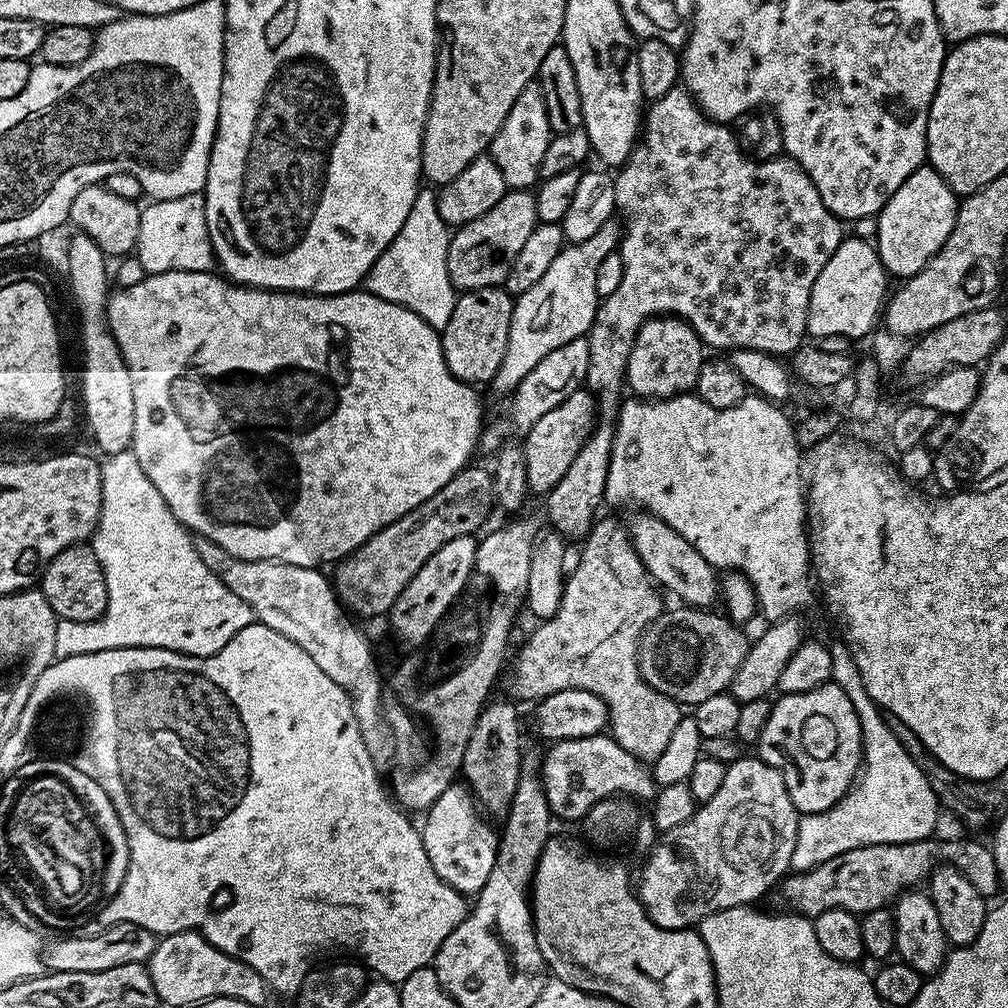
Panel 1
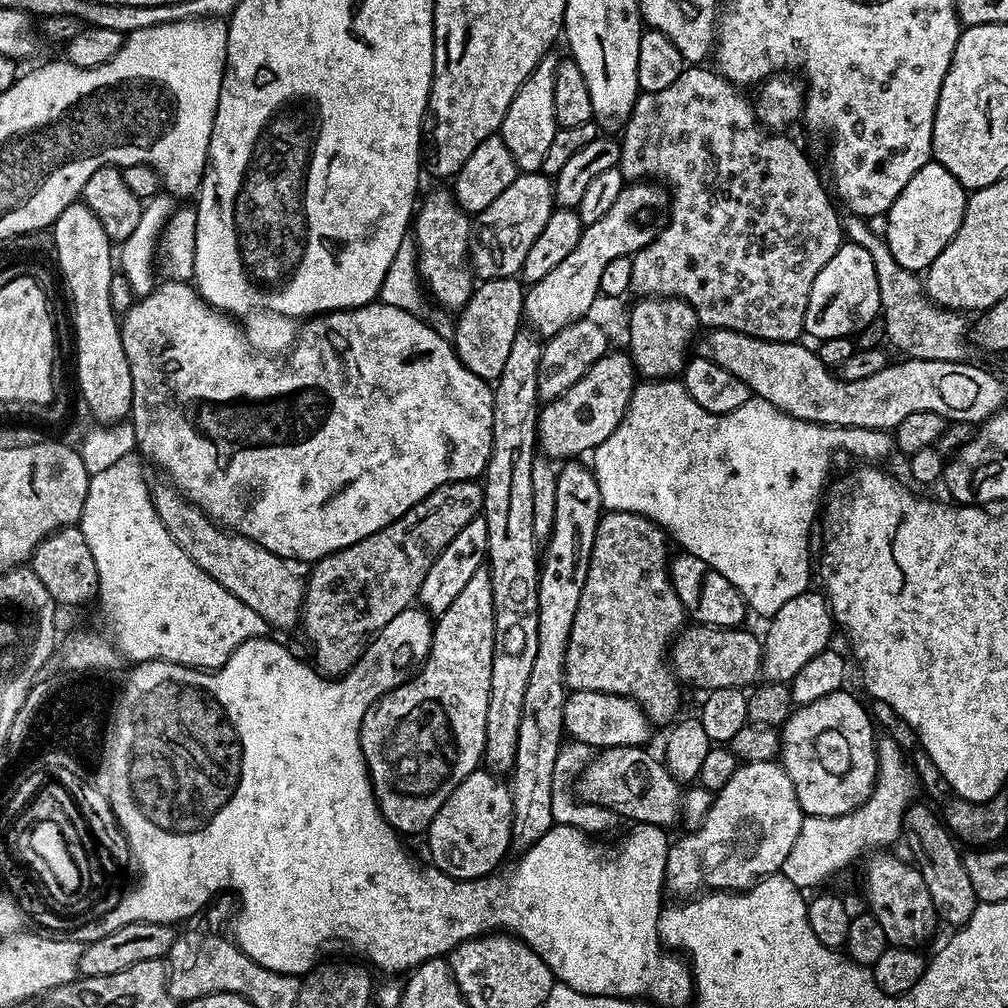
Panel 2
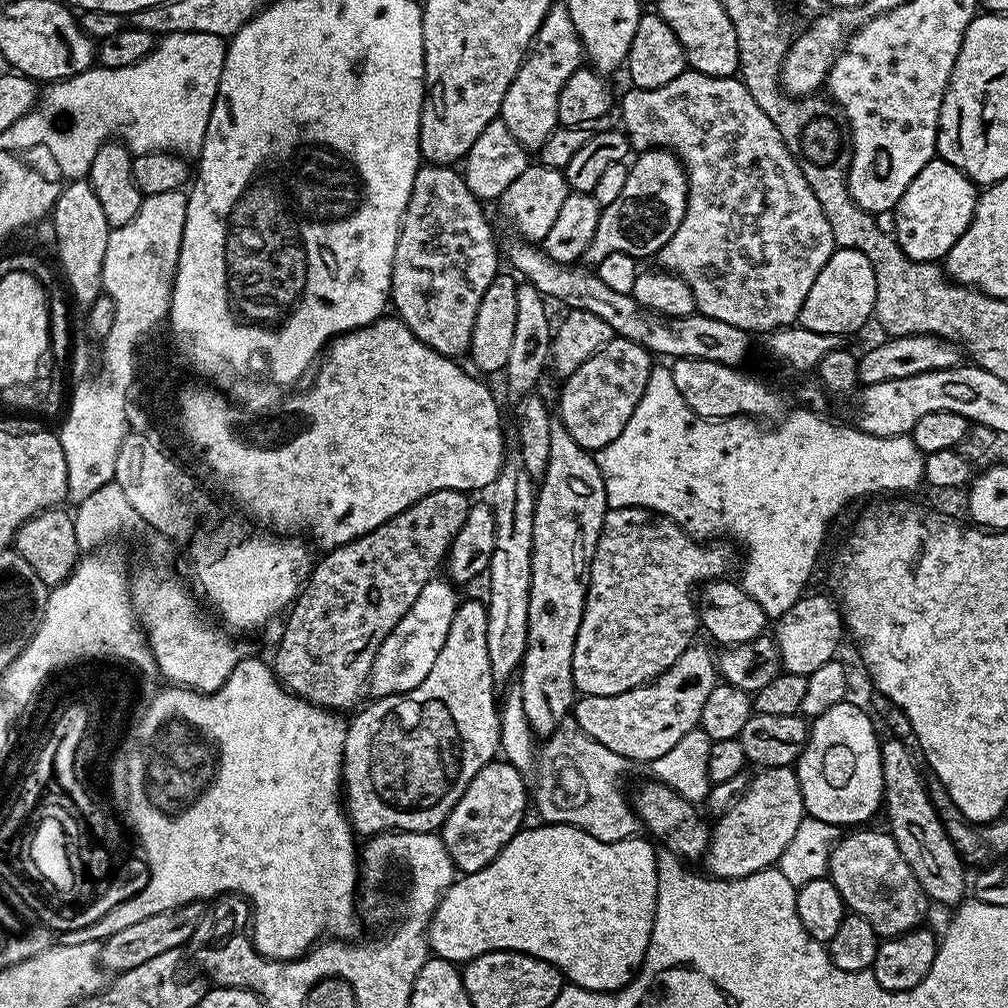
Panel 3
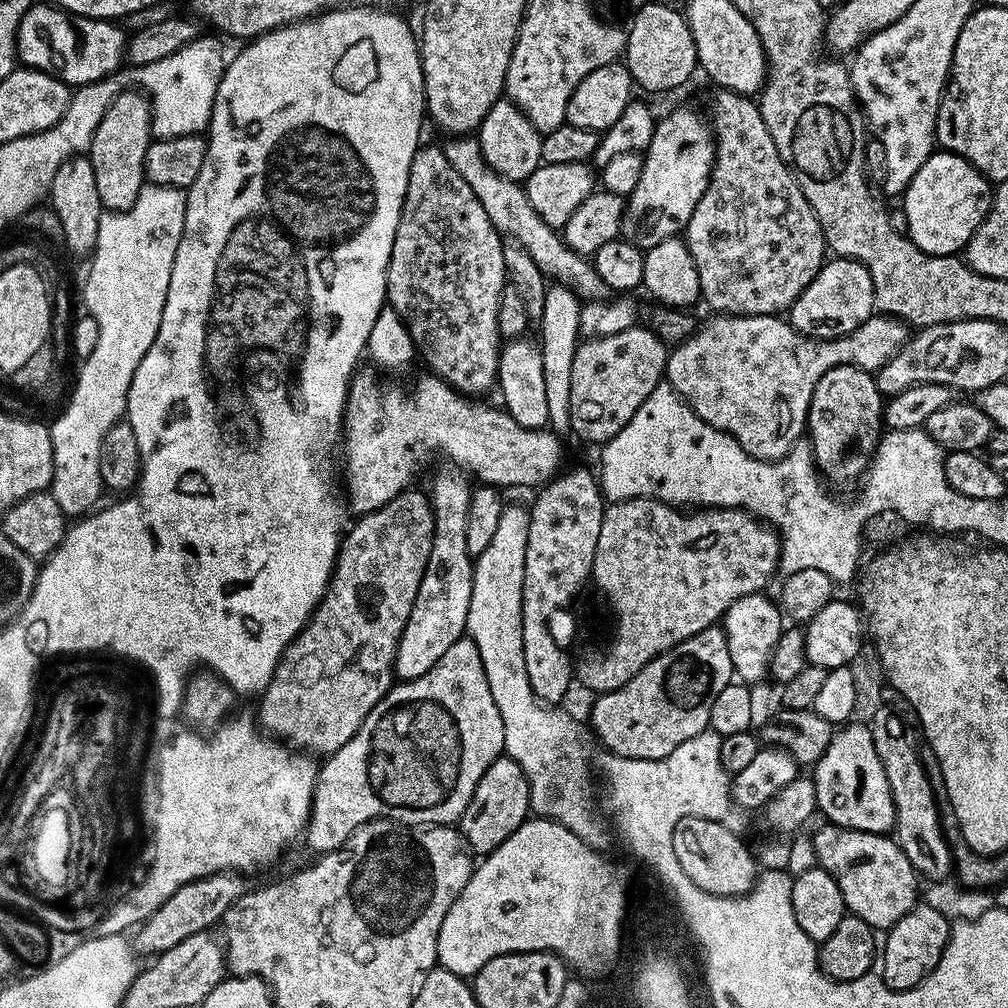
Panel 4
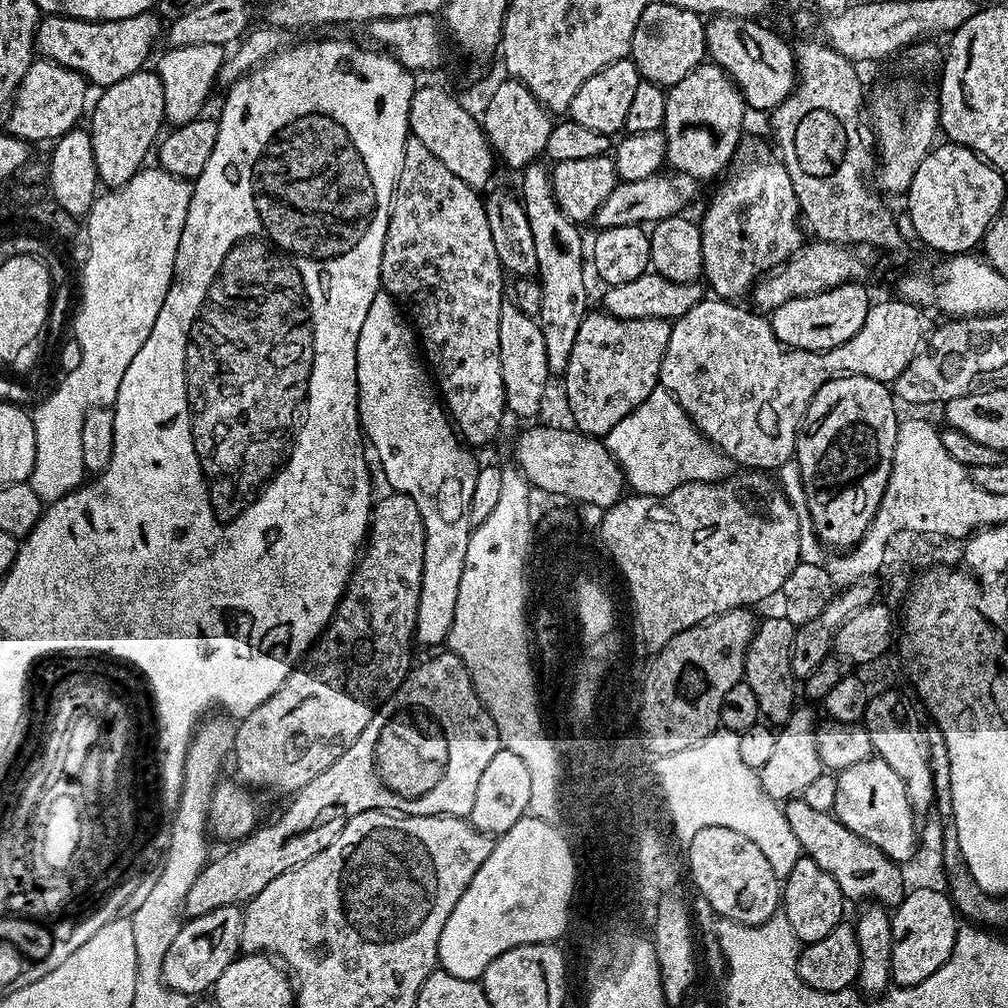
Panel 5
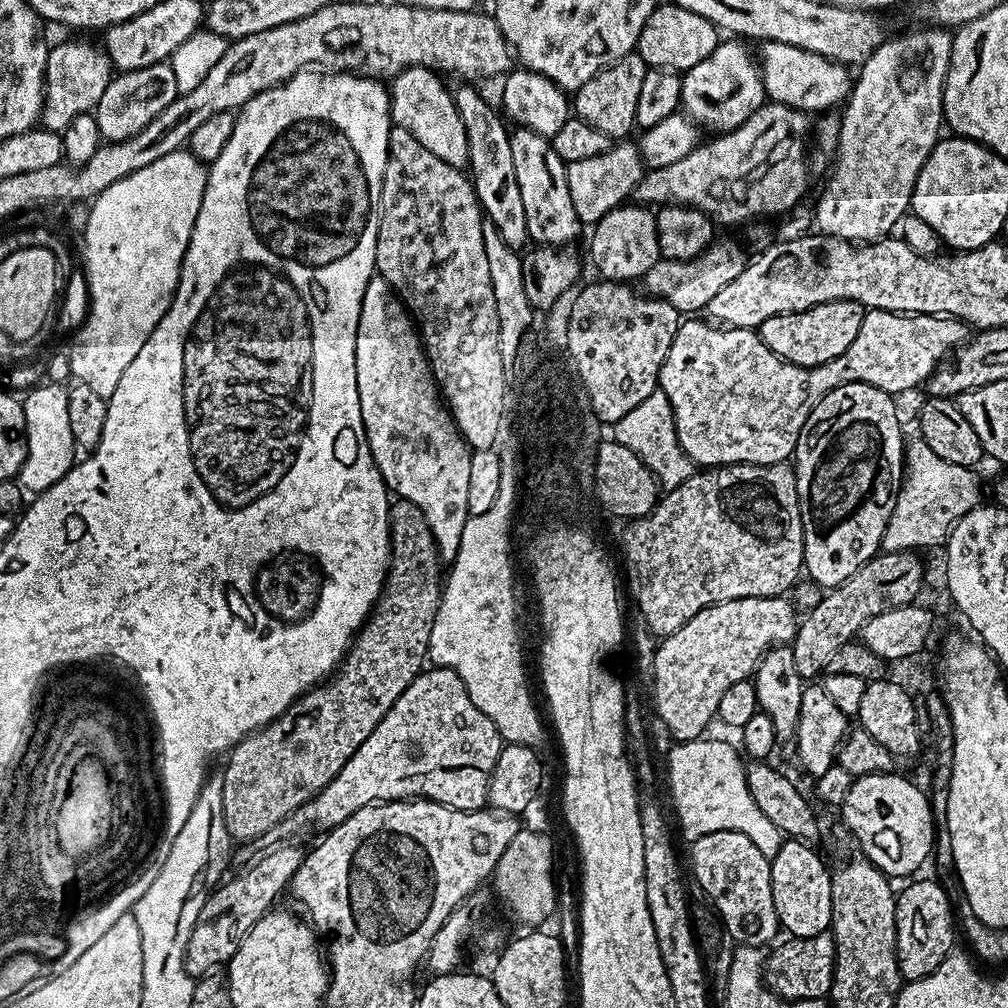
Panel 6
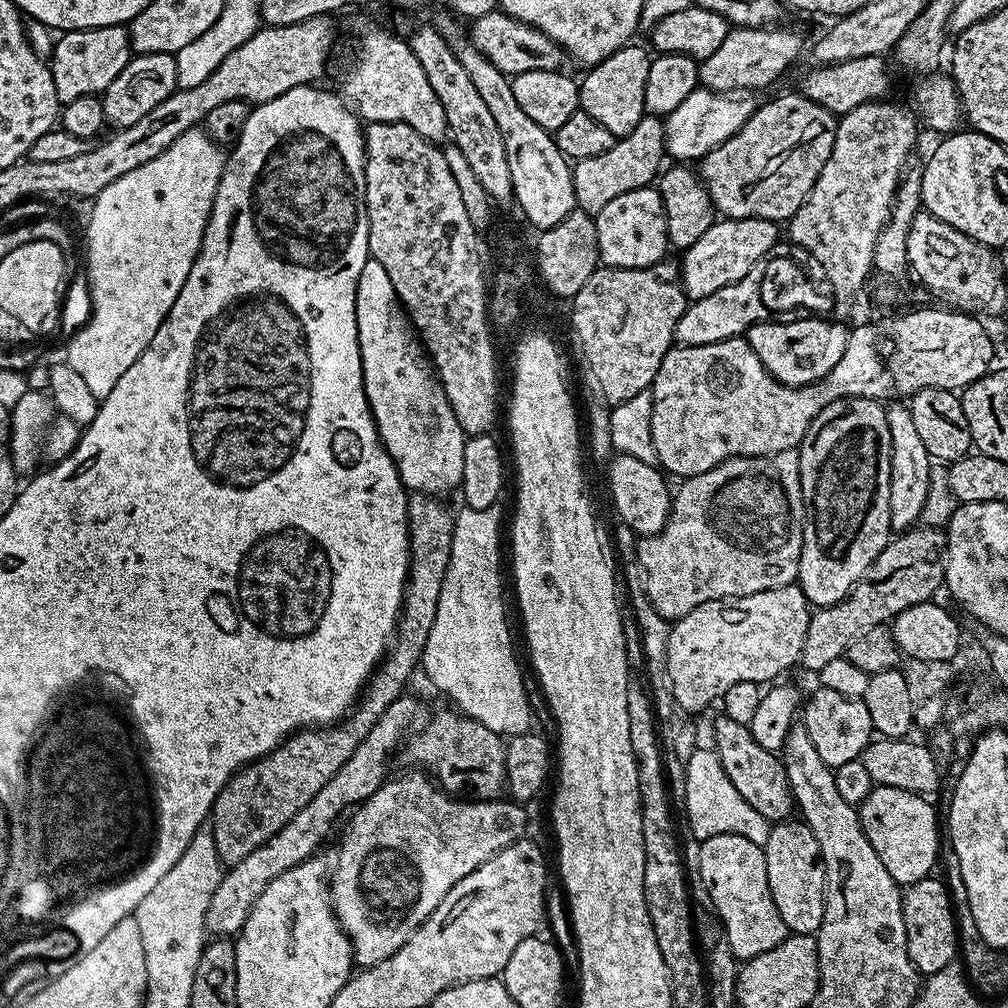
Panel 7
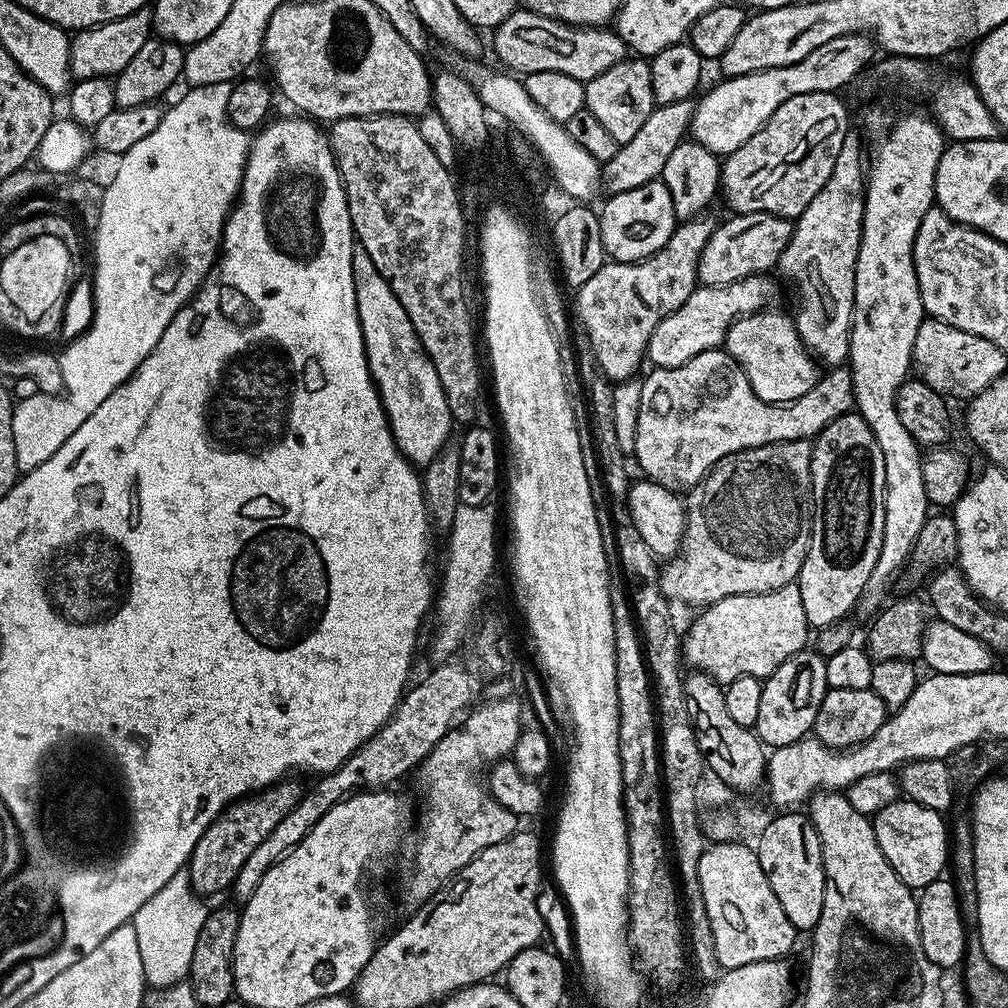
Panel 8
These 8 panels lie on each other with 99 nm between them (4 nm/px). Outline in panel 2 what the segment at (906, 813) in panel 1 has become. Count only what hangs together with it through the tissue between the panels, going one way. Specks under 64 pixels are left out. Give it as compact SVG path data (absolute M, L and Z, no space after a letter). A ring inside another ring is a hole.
M887 734L881 735L876 742L876 785L870 798L866 798L862 806L850 810L850 814L804 816L800 821L798 838L794 838L794 846L790 846L790 854L786 854L786 862L782 862L779 875L790 878L790 882L801 890L819 889L824 886L819 884L838 875L860 855L863 857L877 850L891 849L891 844L901 839L904 816L914 803L912 780L914 784L914 772L904 749Z

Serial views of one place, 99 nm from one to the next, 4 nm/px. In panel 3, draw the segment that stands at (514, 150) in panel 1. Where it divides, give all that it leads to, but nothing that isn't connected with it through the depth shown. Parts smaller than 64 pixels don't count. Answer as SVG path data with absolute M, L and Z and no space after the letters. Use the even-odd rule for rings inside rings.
M553 3L500 107L498 119L506 122L510 134L518 138L523 148L539 150L542 142L546 142L548 135L558 126L558 94L562 94L566 78L581 68L585 60L584 44L574 30L567 3Z

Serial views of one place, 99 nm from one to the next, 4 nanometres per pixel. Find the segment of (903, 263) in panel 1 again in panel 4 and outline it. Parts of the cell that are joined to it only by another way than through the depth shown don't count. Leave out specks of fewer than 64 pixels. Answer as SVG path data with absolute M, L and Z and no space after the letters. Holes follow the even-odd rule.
M933 151L902 193L908 223L906 235L926 254L955 256L967 249L970 238L988 217L993 195L994 188L988 177L966 158L955 156L953 152Z

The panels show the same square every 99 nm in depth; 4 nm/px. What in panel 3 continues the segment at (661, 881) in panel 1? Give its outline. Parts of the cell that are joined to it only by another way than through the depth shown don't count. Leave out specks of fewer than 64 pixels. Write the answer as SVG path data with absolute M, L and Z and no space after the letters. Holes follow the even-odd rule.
M791 767L765 768L757 771L744 793L726 810L724 816L715 821L710 832L708 850L702 857L702 864L713 877L722 880L740 880L764 868L773 867L779 861L782 850L786 850L790 838L794 838L794 830L798 830L798 822L805 818L804 799L800 789L800 780Z

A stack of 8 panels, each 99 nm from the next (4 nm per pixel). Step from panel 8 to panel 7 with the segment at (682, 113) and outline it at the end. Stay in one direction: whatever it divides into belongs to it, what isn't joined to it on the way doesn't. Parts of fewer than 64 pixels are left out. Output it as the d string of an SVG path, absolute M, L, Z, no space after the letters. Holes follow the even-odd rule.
M645 114L636 129L619 137L613 148L606 150L606 154L598 154L598 158L582 158L575 161L572 181L577 209L588 212L594 218L602 210L602 206L618 198L618 194L626 194L626 190L649 187L659 177L665 163L663 160L666 160L664 120L659 116Z

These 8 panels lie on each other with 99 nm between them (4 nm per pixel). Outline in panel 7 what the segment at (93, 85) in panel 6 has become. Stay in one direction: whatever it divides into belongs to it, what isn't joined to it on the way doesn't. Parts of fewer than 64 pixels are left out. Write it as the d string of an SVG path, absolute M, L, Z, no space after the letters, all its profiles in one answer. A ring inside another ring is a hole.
M115 24L105 28L77 28L63 33L55 41L50 53L50 67L54 78L54 90L58 90L61 105L74 102L74 98L100 96L122 74L132 59L132 42L127 27Z

